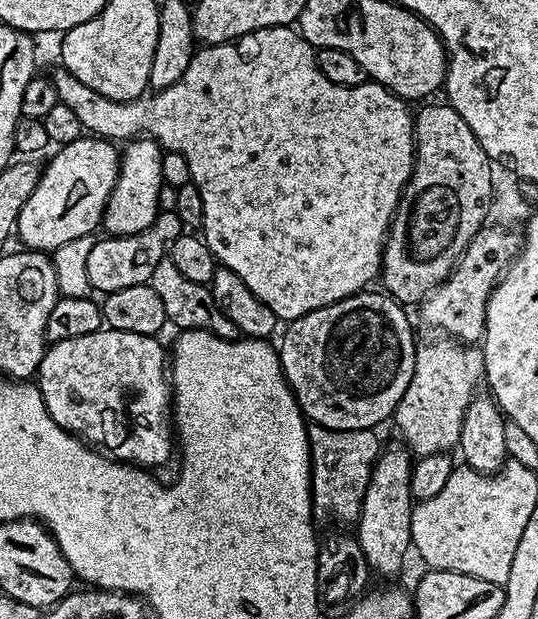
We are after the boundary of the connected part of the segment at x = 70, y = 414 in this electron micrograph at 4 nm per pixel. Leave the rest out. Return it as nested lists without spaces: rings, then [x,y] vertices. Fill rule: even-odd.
[[[108,327],[97,329],[91,335],[79,335],[79,339],[63,339],[62,341],[52,342],[46,348],[41,366],[38,367],[35,374],[36,384],[40,388],[41,398],[45,401],[45,409],[51,415],[51,419],[55,419],[55,423],[59,423],[59,427],[63,427],[68,433],[72,433],[74,437],[79,437],[82,441],[107,451],[108,456],[112,457],[114,461],[144,467],[150,471],[156,470],[156,465],[167,464],[169,456],[172,453],[174,456],[175,453],[175,430],[171,420],[173,387],[171,384],[171,369],[167,364],[167,349],[166,346],[164,349],[159,342],[160,340],[157,337],[135,335],[131,331],[119,331]]]

